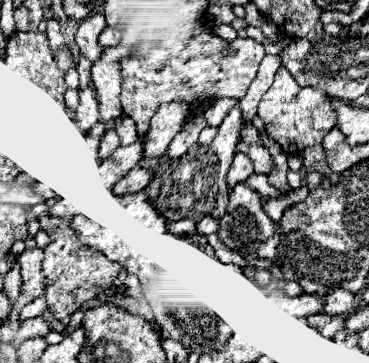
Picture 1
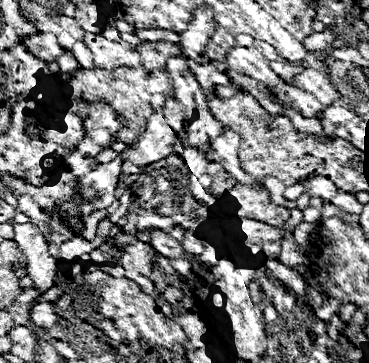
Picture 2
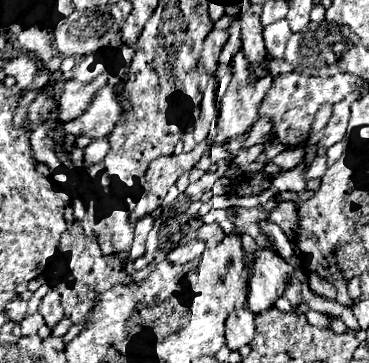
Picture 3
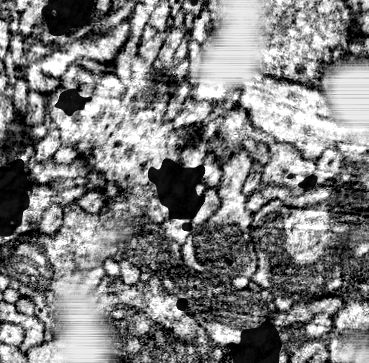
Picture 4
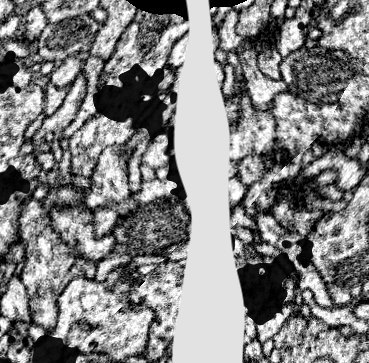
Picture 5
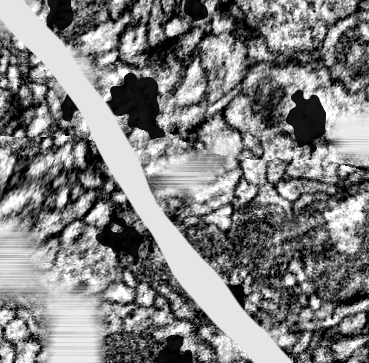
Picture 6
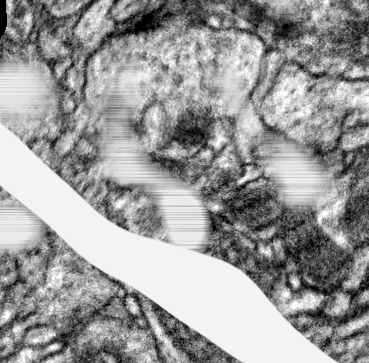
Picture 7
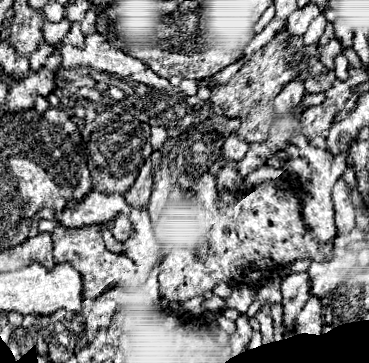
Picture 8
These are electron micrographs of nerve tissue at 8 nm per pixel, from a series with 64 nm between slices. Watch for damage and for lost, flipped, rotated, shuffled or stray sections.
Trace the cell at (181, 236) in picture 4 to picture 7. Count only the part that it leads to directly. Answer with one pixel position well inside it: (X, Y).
(214, 207)

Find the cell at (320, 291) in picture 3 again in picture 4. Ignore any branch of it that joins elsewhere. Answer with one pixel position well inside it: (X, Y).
(322, 327)

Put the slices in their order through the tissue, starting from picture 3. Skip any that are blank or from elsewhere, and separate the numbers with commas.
3, 5, 2, 1, 7, 8, 6, 4

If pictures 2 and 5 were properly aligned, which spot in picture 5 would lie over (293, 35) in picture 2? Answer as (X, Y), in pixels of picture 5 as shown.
(18, 99)

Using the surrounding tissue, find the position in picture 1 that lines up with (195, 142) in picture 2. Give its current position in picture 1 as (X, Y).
(173, 146)

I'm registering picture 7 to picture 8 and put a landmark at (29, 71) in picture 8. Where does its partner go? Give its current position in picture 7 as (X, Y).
(295, 316)

